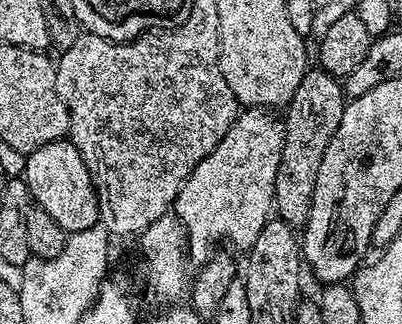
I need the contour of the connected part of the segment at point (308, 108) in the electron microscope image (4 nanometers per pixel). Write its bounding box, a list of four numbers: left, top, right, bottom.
[274,67,347,227]

